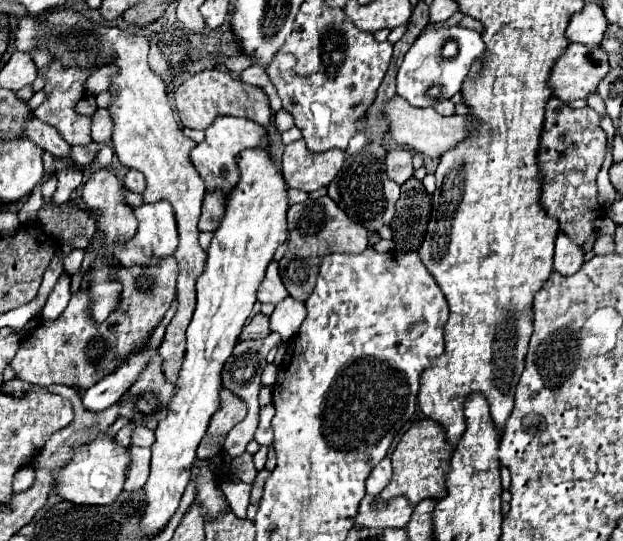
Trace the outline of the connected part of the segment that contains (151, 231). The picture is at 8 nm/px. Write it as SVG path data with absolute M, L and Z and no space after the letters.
M159 200L153 204L141 204L133 208L133 214L139 222L137 234L129 238L129 242L119 242L115 246L115 258L121 266L135 266L135 264L155 264L163 256L171 256L177 248L177 228L175 228L175 216L169 202Z

